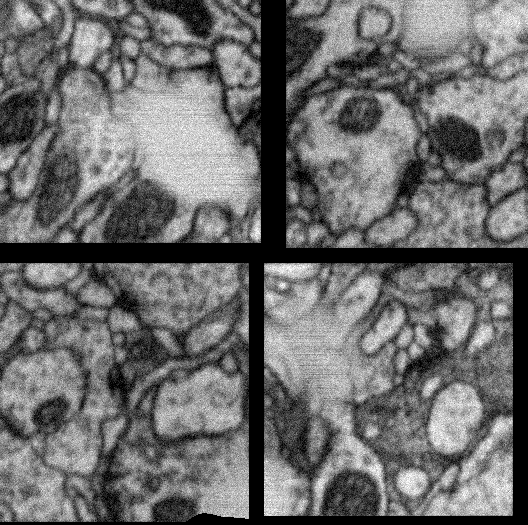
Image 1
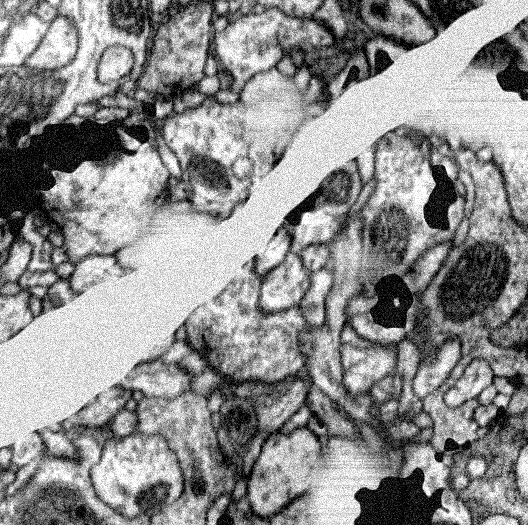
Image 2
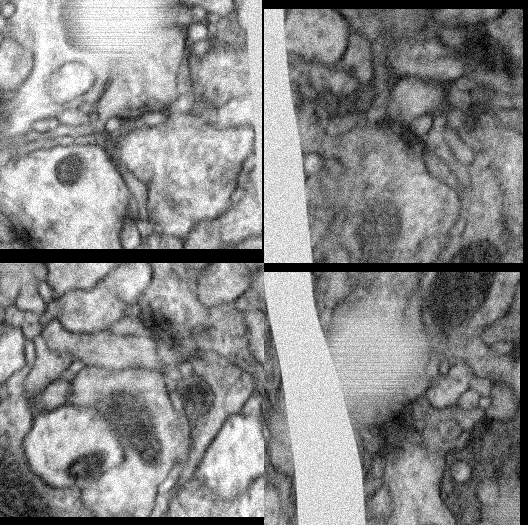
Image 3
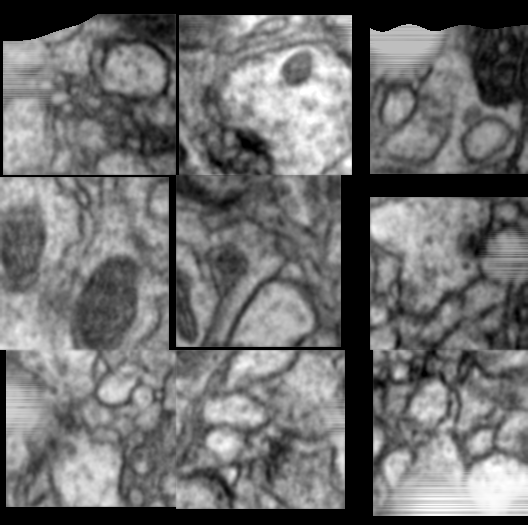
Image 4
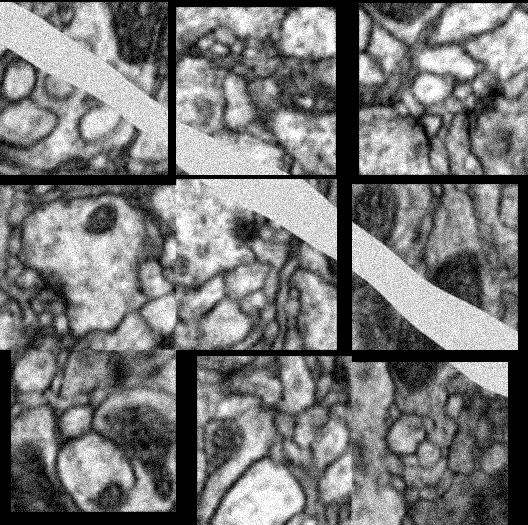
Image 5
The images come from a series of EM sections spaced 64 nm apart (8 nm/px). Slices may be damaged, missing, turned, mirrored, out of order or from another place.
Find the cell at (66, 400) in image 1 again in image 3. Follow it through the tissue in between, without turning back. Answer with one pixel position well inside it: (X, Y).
(69, 447)

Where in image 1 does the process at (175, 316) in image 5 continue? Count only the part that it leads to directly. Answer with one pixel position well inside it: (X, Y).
(396, 227)

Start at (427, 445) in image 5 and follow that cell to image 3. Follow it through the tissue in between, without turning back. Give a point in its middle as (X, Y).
(470, 400)

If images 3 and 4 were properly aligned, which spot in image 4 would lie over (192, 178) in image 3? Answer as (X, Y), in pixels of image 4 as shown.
(445, 247)

